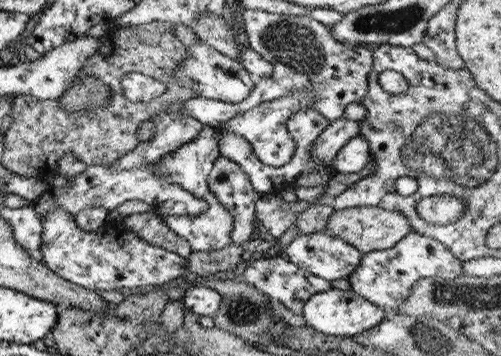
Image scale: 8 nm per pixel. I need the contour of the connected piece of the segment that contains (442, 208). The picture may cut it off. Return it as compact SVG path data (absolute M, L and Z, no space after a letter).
M455 195L428 196L415 203L415 210L423 220L439 225L457 222L467 207L468 202Z

